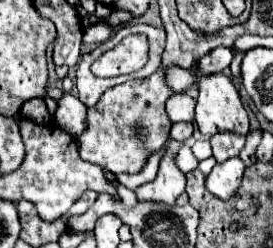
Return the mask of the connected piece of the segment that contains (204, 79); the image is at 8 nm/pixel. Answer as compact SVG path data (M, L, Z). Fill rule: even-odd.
M196 61L192 65L192 71L198 79L198 89L200 89L200 95L198 95L198 101L196 101L196 117L194 117L200 133L206 135L206 137L212 137L214 133L220 133L220 131L234 131L238 135L246 135L248 133L248 113L242 107L240 95L234 87L232 79L226 77L224 73L204 75L204 73L198 71Z

